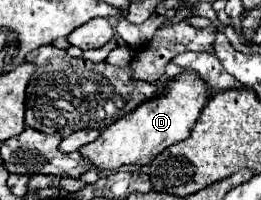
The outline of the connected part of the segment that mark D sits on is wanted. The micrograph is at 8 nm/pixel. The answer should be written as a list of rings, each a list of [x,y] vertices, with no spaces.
[[[183,69],[177,77],[163,81],[161,97],[153,97],[153,101],[145,101],[133,109],[133,113],[121,117],[105,131],[101,131],[99,139],[81,147],[81,155],[89,159],[99,169],[117,169],[121,165],[147,165],[151,163],[163,149],[169,145],[183,141],[189,137],[191,127],[199,119],[201,109],[211,99],[211,89],[193,73],[193,69]]]

